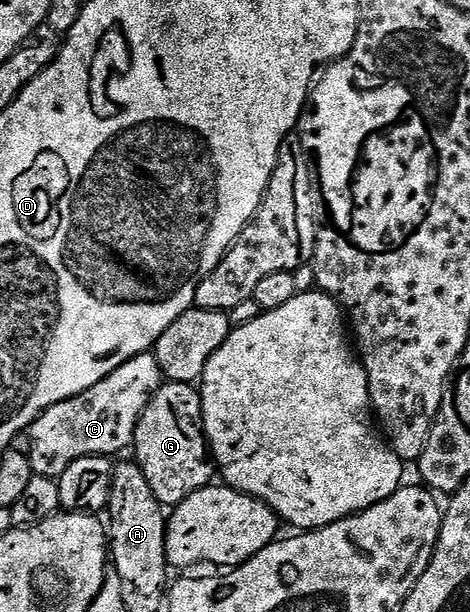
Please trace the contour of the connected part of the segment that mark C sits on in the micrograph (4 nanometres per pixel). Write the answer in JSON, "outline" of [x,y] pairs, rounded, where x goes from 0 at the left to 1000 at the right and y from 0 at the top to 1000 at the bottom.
{"outline":[[[317,574],[260,593],[260,600],[226,613],[217,626],[200,626],[200,632],[174,639],[174,645],[115,658],[64,703],[72,724],[66,745],[70,775],[126,783],[132,770],[170,747],[238,747],[262,734],[279,735],[298,680],[343,627],[336,587],[330,575]]]}

